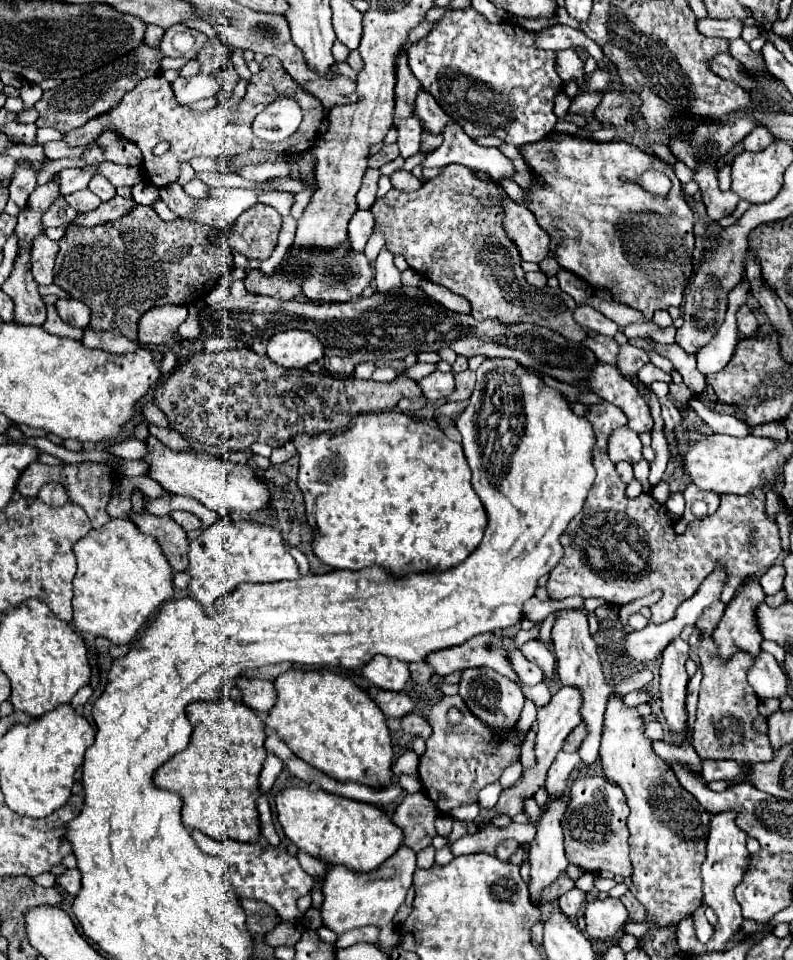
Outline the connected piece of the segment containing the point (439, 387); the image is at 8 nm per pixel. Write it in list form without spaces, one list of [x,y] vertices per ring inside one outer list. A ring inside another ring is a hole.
[[[435,371],[431,375],[427,375],[425,379],[417,381],[417,385],[421,387],[423,395],[429,401],[443,401],[445,397],[449,397],[455,389],[455,381],[453,381],[453,373],[441,373]]]

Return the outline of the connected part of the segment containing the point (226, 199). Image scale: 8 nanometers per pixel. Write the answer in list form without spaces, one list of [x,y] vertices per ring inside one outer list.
[[[173,183],[173,185],[165,185],[159,189],[161,193],[161,201],[165,201],[165,205],[179,217],[179,219],[191,219],[195,223],[201,223],[201,225],[215,225],[223,231],[231,229],[233,223],[237,221],[237,217],[247,211],[249,207],[255,205],[255,199],[257,199],[257,191],[253,189],[209,189],[207,197],[205,199],[193,199],[189,197],[179,183]]]

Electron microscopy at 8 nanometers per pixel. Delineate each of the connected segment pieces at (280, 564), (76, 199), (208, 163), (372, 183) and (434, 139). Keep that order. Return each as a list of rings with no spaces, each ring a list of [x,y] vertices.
[[[219,517],[195,541],[189,543],[187,557],[187,573],[191,575],[189,591],[205,605],[215,603],[223,593],[233,591],[239,583],[275,583],[299,577],[297,563],[289,555],[281,531],[257,521],[231,521]]]
[[[89,189],[77,191],[77,193],[73,193],[73,195],[67,195],[65,199],[69,201],[69,205],[71,205],[77,213],[87,213],[87,211],[93,211],[93,209],[97,209],[97,207],[101,205],[101,199],[99,199],[95,193],[91,193]]]
[[[193,157],[189,161],[189,165],[199,171],[215,171],[215,159],[211,159],[211,157]]]
[[[367,169],[361,191],[357,193],[357,203],[361,209],[371,209],[371,205],[375,203],[375,193],[377,193],[377,181],[381,177],[379,169]]]
[[[423,127],[423,135],[421,135],[421,153],[431,153],[435,151],[439,145],[443,143],[443,137],[441,135],[429,135],[429,131],[425,131]]]

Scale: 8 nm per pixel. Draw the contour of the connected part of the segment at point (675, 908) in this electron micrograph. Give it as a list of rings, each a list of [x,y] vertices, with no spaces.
[[[611,695],[605,711],[605,727],[601,739],[601,767],[609,781],[619,785],[627,797],[627,805],[631,807],[631,815],[627,819],[627,827],[631,831],[631,863],[633,863],[633,883],[629,891],[637,897],[641,905],[647,909],[649,921],[657,921],[661,927],[677,925],[681,919],[689,917],[703,901],[701,891],[701,863],[705,861],[705,839],[709,835],[709,813],[697,803],[689,791],[677,783],[671,767],[659,759],[651,747],[651,739],[645,737],[643,717],[635,707],[625,707],[623,697]]]

